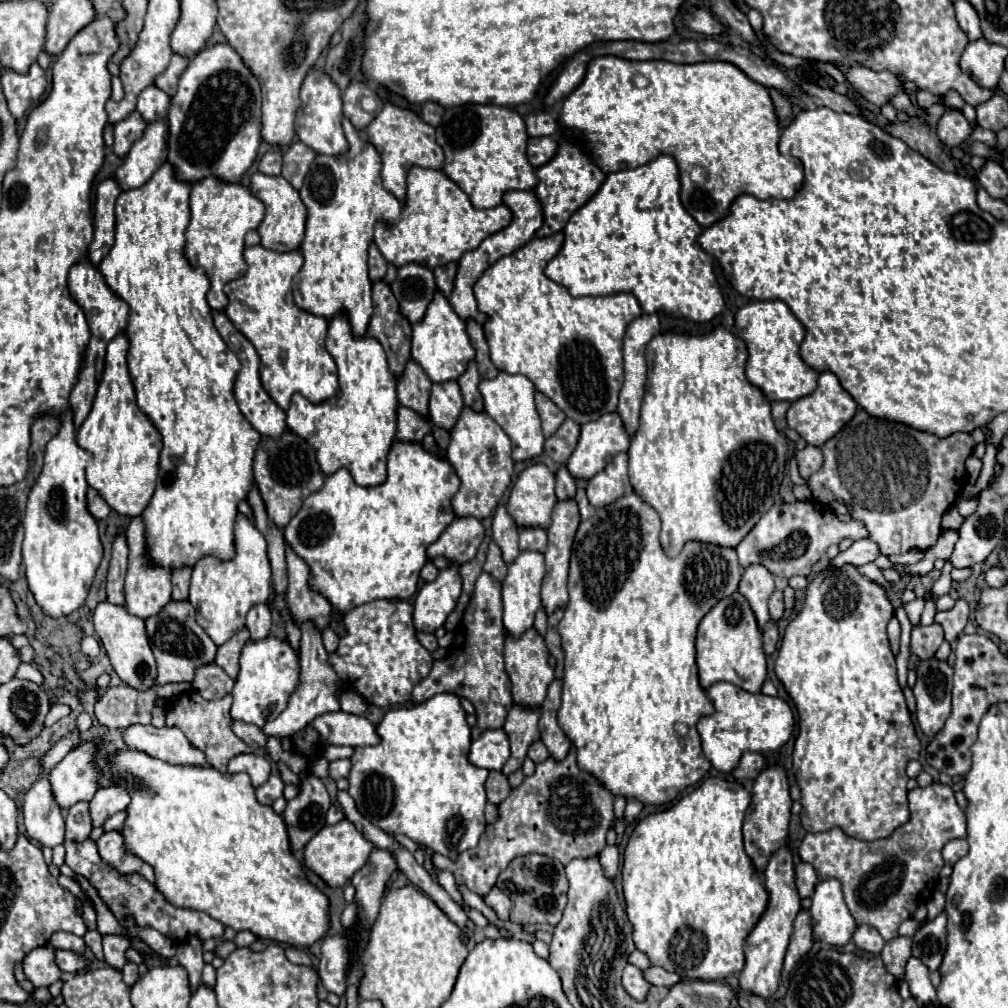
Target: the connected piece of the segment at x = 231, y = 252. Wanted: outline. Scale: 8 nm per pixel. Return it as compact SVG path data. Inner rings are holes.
M210 176L192 186L190 192L190 224L186 228L186 244L184 256L192 268L200 268L206 272L210 280L208 304L212 310L224 312L228 306L228 298L224 294L224 284L236 280L246 274L248 266L244 262L244 236L248 230L256 230L264 218L264 204L254 198L254 194L242 184L220 182Z

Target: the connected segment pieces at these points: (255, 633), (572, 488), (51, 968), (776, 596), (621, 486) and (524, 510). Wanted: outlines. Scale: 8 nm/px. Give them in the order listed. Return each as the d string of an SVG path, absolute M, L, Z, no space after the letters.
M260 604L260 606L254 606L248 616L246 616L246 628L250 632L250 638L256 642L256 640L262 640L268 636L270 632L270 626L272 626L272 612L268 608L268 604Z
M562 466L556 474L556 496L560 502L562 500L574 500L574 496L576 496L576 482L568 474L566 466Z
M40 946L28 952L24 958L24 974L34 984L34 988L48 988L56 980L60 980L62 970L54 962L54 948Z
M776 590L770 598L770 616L772 620L780 620L784 616L784 598L780 590Z
M620 452L602 472L588 480L586 496L594 508L604 508L630 490L632 488L628 482L628 454Z
M544 464L528 466L516 480L506 510L518 528L548 528L556 506L554 474Z

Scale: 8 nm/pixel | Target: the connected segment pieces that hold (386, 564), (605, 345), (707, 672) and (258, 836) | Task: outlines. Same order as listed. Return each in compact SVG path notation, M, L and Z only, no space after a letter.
M394 442L388 454L388 478L384 484L362 488L346 468L340 468L324 480L322 490L304 500L300 512L284 528L284 540L308 564L310 590L322 594L338 614L372 600L408 600L416 592L422 566L428 562L426 548L454 520L450 500L458 488L460 480L448 460L436 458L420 444Z
M552 234L548 238L532 238L516 252L500 258L490 266L474 286L478 310L488 314L484 334L490 346L490 360L494 366L508 374L522 374L532 380L534 388L550 398L570 420L576 424L594 422L600 416L614 412L618 406L618 392L624 382L622 340L632 320L642 314L642 308L634 294L610 294L610 296L582 296L572 298L562 284L544 276L544 266L556 256L564 242L564 234Z
M736 592L720 600L700 622L696 638L696 666L700 686L708 690L714 682L730 682L746 692L760 692L766 680L766 654L762 650L762 632L746 598Z
M118 750L106 758L112 782L126 788L130 804L120 830L124 850L154 868L156 890L174 906L212 916L224 926L250 930L258 938L306 948L328 930L328 898L316 890L292 856L282 816L270 806L260 806L248 774L218 772L212 766L176 766L140 750Z

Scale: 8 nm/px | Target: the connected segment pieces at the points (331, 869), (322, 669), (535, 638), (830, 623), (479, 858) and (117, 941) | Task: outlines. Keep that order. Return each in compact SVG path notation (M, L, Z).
M340 820L334 826L324 826L304 848L304 864L320 876L328 886L346 886L356 870L364 866L368 860L368 854L374 850L374 846L354 828L352 822Z
M306 622L300 626L302 630L302 640L300 640L300 682L296 686L296 690L292 692L286 710L274 718L272 722L266 722L266 726L262 728L264 734L274 736L274 738L288 738L292 734L296 734L298 730L302 730L304 726L308 726L314 718L326 714L326 712L338 712L340 710L340 682L338 676L334 672L334 668L328 664L328 652L324 650L322 644L322 636L320 632L312 626L312 622Z
M530 628L520 640L506 636L504 664L506 664L506 672L512 680L514 704L518 704L522 708L538 708L546 698L546 690L548 690L550 682L554 680L554 670L548 664L548 648L544 644L544 638L540 634L536 634L534 628Z
M844 564L840 570L824 568L812 580L812 584L806 588L806 602L804 602L802 610L798 612L798 616L790 622L790 626L784 632L774 670L778 680L784 684L786 692L794 700L796 710L798 710L798 718L800 718L800 724L798 724L800 732L796 736L796 744L794 744L794 752L792 752L792 772L794 772L794 778L796 778L796 782L800 786L800 792L802 792L802 798L800 798L800 804L802 804L800 822L802 822L806 832L826 832L828 828L838 826L838 828L844 830L844 834L848 834L852 838L880 840L880 838L888 838L898 826L906 824L908 818L910 818L908 800L906 800L906 796L908 796L908 790L906 790L906 782L908 782L906 766L908 766L910 760L918 758L922 746L920 746L920 740L916 736L912 714L906 708L904 694L902 694L902 690L898 686L896 660L894 660L894 654L890 650L888 636L886 636L886 626L888 626L892 616L894 616L894 606L888 600L886 592L876 582L870 582L864 576L860 576L858 570L852 564Z
M572 750L562 762L548 758L536 764L536 772L526 776L522 786L514 788L510 796L500 804L500 816L494 824L486 826L476 848L460 854L456 862L434 854L432 862L440 870L450 870L456 882L464 884L472 892L486 896L496 884L496 878L512 858L520 854L544 854L556 858L564 866L574 858L592 858L606 846L606 832L614 818L614 796L580 770L576 764L576 750Z
M104 936L104 958L108 966L122 970L124 968L124 952L128 950L130 942L120 936Z

